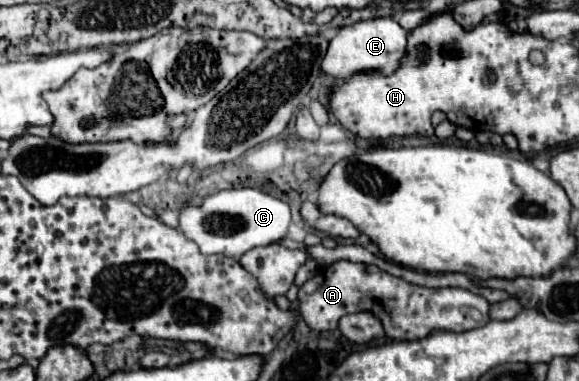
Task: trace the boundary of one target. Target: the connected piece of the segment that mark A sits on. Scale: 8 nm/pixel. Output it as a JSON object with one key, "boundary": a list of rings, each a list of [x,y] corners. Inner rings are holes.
{"boundary":[[[337,261],[329,267],[319,267],[315,277],[299,289],[299,311],[303,321],[315,331],[333,331],[339,327],[341,317],[369,311],[383,323],[385,335],[395,341],[423,339],[437,329],[465,333],[489,321],[489,303],[479,295],[453,287],[427,289],[411,285],[381,271],[377,265],[353,261]]]}

